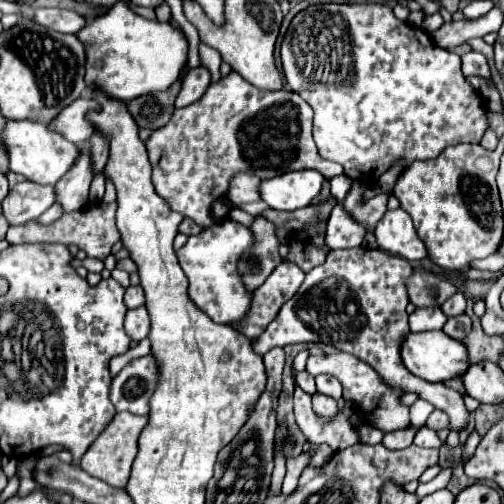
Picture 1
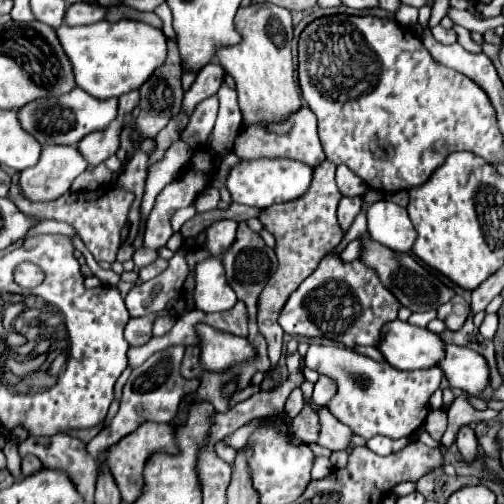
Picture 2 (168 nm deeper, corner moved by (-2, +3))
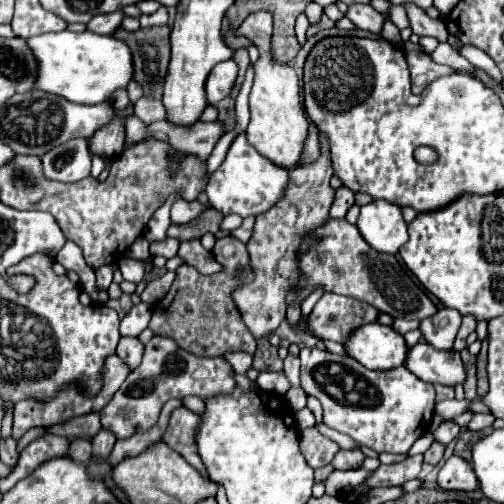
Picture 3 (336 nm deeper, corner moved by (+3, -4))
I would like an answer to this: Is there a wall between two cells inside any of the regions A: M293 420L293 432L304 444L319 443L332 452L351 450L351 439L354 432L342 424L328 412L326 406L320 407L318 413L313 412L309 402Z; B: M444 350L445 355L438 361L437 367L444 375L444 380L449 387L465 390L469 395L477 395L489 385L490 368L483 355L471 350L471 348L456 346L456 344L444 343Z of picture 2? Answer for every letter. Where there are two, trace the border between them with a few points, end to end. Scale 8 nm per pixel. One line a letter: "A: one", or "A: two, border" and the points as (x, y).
A: two, border (318, 413), (319, 428), (318, 442)
B: one

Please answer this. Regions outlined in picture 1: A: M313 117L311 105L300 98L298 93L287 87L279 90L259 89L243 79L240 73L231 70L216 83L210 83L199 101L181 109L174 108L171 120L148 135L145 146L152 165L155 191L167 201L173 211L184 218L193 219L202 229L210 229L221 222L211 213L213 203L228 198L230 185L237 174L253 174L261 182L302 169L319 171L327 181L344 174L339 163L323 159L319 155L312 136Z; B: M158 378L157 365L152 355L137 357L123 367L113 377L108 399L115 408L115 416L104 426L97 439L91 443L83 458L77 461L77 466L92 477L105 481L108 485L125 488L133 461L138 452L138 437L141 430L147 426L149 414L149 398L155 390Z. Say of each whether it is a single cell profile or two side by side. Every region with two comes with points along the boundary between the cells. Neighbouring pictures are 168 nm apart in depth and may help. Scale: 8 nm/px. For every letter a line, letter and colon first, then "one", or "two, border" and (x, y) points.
A: one
B: two, border (115, 412), (128, 411), (147, 416)

